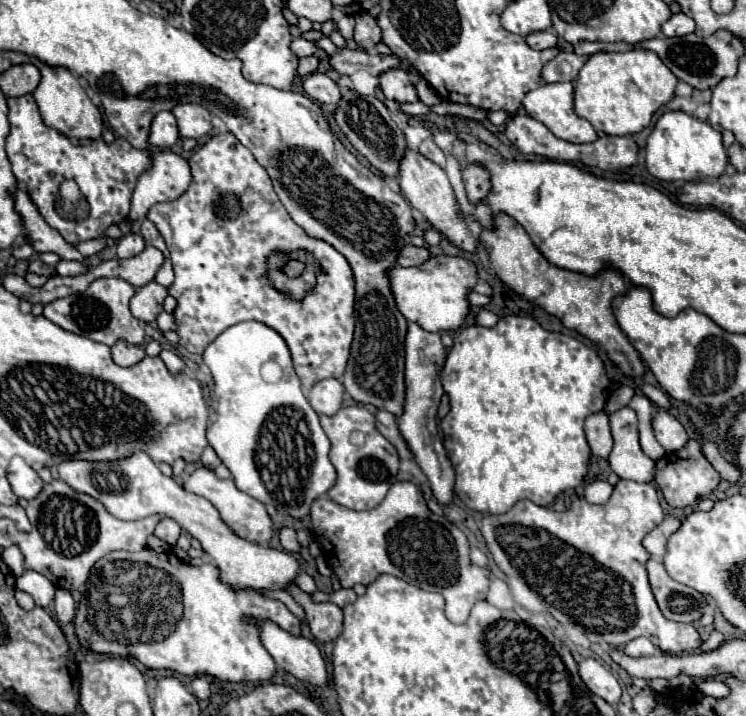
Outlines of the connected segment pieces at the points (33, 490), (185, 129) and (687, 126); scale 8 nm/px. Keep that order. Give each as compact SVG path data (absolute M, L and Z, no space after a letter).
M20 456L12 458L8 466L8 484L12 486L12 492L24 500L36 498L36 494L40 494L40 490L44 488L40 476Z
M178 104L172 114L178 120L178 130L186 138L202 138L212 132L210 112L200 104Z
M672 110L664 112L656 124L652 134L646 140L644 148L644 158L646 158L646 168L648 172L658 178L658 180L708 180L708 178L718 178L724 174L724 168L728 164L726 150L722 146L722 134L714 130L708 122L702 122L682 110Z

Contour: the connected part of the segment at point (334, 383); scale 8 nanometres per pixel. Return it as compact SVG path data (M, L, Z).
M328 378L324 382L316 382L316 386L312 386L306 398L318 414L332 416L342 406L342 394L344 394L344 386L338 380Z

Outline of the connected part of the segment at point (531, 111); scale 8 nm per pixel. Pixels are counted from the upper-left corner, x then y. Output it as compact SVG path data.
M558 82L558 84L542 84L536 90L530 90L524 100L524 110L528 116L536 118L538 122L546 124L546 128L556 136L562 138L566 142L574 142L574 144L584 144L584 142L594 142L596 130L592 128L592 124L580 116L574 114L574 86L572 82Z

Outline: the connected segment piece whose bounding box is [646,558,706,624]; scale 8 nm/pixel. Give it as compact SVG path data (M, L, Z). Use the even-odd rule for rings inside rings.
M654 558L648 560L646 568L648 568L650 586L656 596L656 602L668 620L686 622L686 624L700 620L706 598L698 590L672 580L664 564L656 562Z

